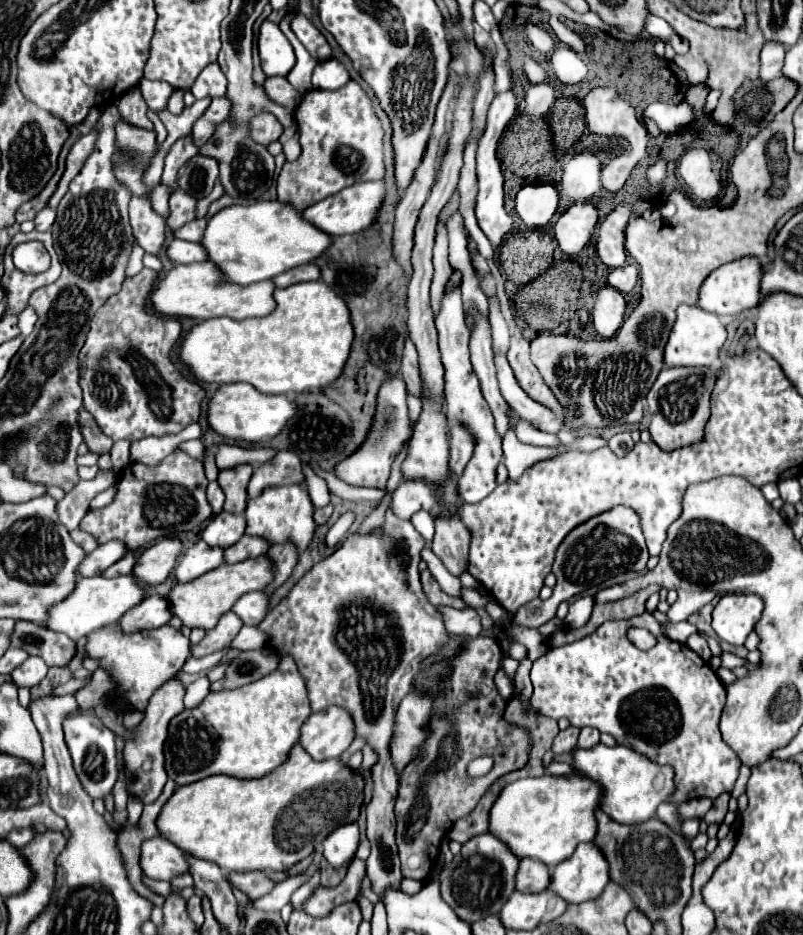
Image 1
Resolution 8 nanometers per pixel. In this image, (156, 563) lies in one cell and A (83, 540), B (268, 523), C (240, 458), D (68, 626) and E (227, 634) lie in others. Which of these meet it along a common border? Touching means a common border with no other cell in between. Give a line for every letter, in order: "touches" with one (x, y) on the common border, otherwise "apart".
A: apart
B: apart
C: apart
D: touches (138, 581)
E: apart

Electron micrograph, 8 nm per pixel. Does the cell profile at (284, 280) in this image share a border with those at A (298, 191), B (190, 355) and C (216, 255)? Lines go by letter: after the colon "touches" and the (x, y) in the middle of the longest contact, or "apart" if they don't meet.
A: apart
B: touches (298, 282)
C: touches (293, 268)

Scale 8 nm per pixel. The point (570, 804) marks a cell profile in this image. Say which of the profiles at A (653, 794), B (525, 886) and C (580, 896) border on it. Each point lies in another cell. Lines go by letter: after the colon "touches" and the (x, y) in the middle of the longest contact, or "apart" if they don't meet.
A: touches (597, 782)
B: touches (538, 860)
C: touches (573, 853)

